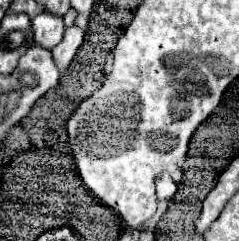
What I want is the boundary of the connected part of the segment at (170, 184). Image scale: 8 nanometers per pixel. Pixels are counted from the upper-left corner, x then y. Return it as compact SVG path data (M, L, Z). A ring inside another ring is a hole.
M161 174L157 178L157 196L159 200L171 199L177 191L177 184L171 180L169 174Z

